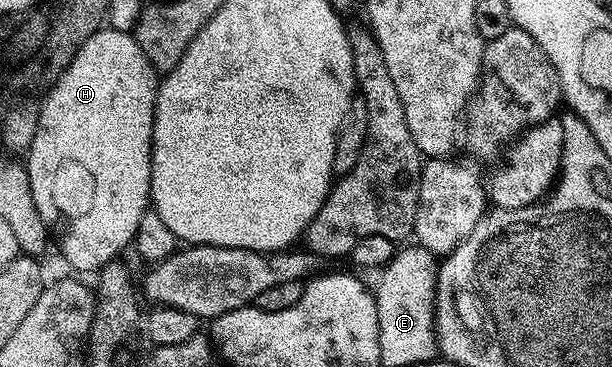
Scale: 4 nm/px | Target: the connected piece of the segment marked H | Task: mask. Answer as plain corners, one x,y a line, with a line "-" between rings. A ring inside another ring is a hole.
104,26
81,49
77,49
77,57
61,73
58,81
49,88
45,98
38,108
39,124
36,129
36,136
33,137
32,145
25,154
25,166
29,173
29,189
33,193
33,201
37,213
45,221
48,232
59,242
59,251
63,254
63,259
75,271
98,272
107,263
118,260
123,254
122,251
132,246
136,240
138,227
141,225
142,215
149,209
151,198
151,138
153,137
153,121
155,120
155,98
159,92
159,81
161,75
145,57
141,45
137,45
134,34
131,31
116,31
114,27

